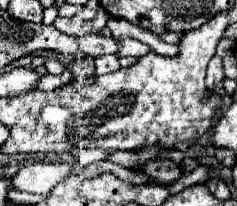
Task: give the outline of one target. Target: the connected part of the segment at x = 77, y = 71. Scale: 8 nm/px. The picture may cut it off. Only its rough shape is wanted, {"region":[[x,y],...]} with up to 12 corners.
{"region":[[83,55],[73,63],[73,79],[83,81],[95,73],[93,57]]}

